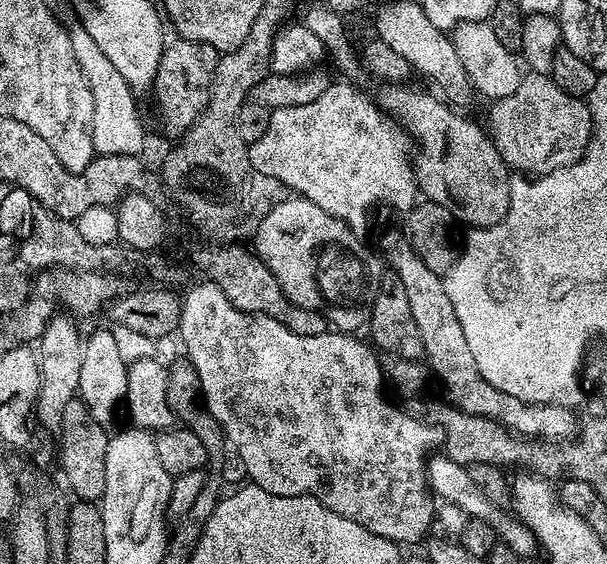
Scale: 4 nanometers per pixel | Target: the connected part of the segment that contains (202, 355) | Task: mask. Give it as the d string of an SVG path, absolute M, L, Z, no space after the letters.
M200 280L189 291L184 291L181 299L181 324L179 327L179 339L185 345L184 357L194 366L198 373L200 397L203 406L209 410L215 421L220 422L225 430L228 445L241 457L245 470L249 473L248 481L252 485L263 488L275 496L307 496L319 500L331 512L339 516L347 516L347 520L355 520L367 532L375 532L375 536L383 536L387 540L398 544L405 542L417 542L429 530L433 522L434 495L429 488L427 477L427 459L431 452L436 451L445 441L443 432L439 432L434 426L424 426L419 420L415 420L401 409L400 405L387 393L387 379L380 362L378 351L368 341L360 342L360 337L349 332L326 332L319 336L299 336L299 332L291 332L279 320L262 314L244 314L227 296L223 296L223 288L219 284L208 280Z

